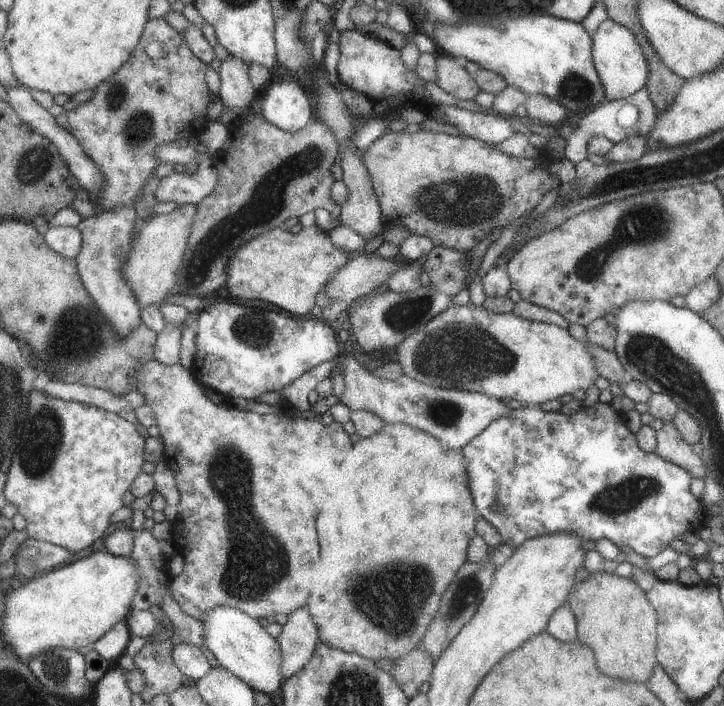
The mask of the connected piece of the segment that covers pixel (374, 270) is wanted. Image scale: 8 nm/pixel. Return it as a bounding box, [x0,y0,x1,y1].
[319,251,404,326]

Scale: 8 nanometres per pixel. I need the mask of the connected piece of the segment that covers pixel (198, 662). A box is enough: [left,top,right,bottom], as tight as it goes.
[169,642,210,681]

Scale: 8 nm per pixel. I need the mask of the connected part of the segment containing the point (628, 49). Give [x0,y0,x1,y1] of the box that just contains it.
[590,18,648,101]

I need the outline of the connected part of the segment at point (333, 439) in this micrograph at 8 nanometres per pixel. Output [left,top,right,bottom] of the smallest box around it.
[135,358,478,662]

